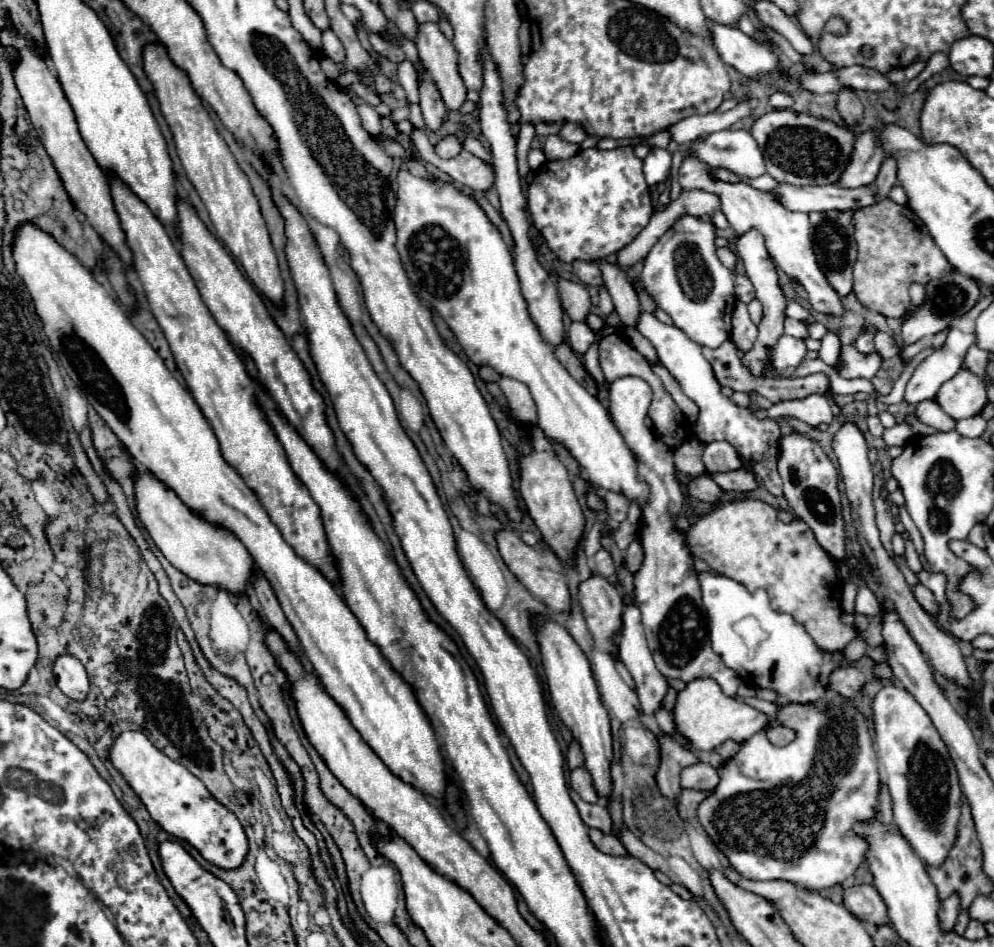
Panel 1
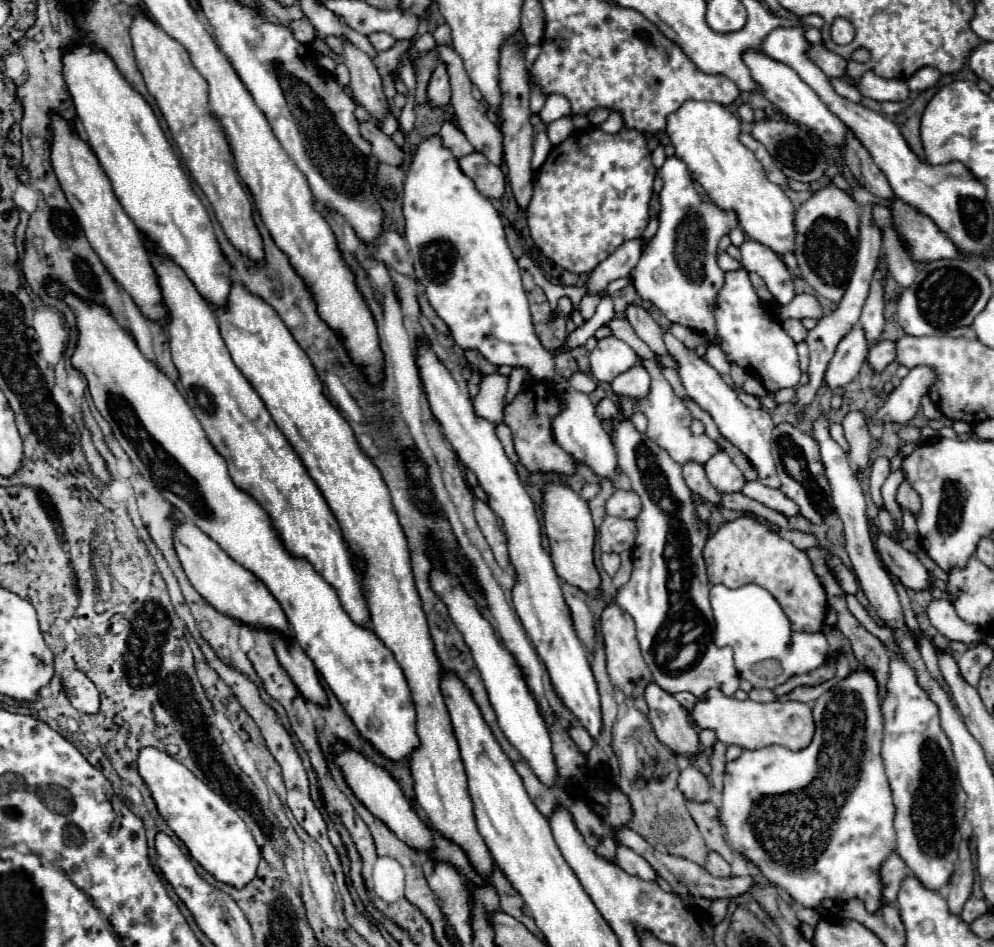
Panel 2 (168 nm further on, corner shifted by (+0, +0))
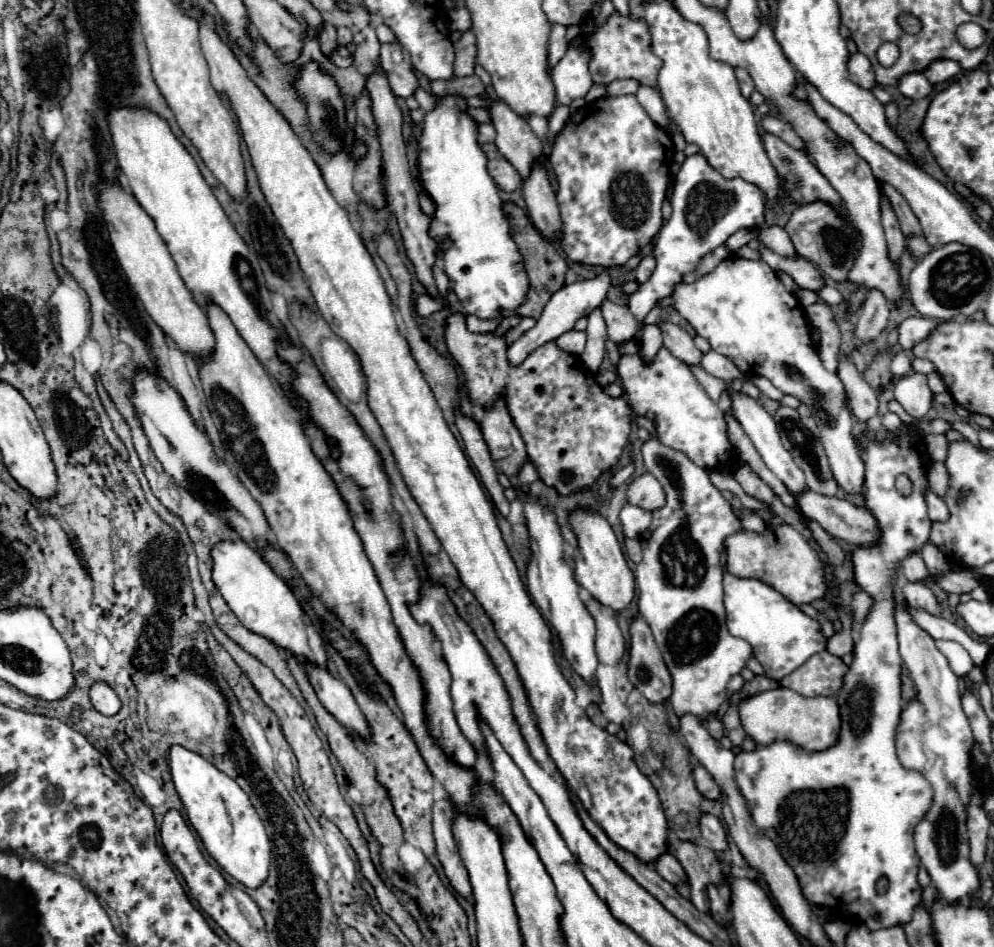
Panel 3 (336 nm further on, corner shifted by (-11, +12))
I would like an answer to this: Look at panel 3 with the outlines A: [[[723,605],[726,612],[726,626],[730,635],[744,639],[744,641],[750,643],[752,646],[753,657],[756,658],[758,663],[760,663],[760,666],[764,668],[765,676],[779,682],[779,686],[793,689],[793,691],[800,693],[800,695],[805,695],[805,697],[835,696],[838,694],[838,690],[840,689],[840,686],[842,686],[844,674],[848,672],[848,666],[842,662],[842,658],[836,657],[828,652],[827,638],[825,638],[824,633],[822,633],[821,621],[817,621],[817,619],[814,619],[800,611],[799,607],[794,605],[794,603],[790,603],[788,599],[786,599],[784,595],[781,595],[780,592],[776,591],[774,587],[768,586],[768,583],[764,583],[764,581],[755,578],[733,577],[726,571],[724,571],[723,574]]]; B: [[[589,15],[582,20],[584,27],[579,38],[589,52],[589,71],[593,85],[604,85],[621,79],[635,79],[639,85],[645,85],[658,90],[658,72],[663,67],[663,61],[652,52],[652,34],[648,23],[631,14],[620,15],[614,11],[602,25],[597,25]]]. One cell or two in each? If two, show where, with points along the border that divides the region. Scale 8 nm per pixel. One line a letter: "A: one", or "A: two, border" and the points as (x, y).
A: two, border (826, 650), (824, 649), (812, 655), (786, 674), (779, 682)
B: one

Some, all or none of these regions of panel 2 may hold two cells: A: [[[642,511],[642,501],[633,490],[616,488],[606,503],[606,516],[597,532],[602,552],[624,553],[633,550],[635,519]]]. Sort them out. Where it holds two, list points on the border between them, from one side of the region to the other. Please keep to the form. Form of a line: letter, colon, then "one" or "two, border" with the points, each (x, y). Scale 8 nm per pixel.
A: two, border (606, 516), (621, 516), (634, 520)

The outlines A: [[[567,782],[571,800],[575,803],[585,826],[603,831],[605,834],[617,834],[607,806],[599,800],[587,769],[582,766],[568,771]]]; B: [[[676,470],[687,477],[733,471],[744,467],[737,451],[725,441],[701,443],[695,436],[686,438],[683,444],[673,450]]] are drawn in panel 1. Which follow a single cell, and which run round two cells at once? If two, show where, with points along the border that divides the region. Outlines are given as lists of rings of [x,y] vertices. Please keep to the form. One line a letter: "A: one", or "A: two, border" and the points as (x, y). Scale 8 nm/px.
A: two, border (570, 789), (572, 788), (588, 802), (600, 801)
B: two, border (705, 444), (701, 451), (701, 459), (706, 472)

